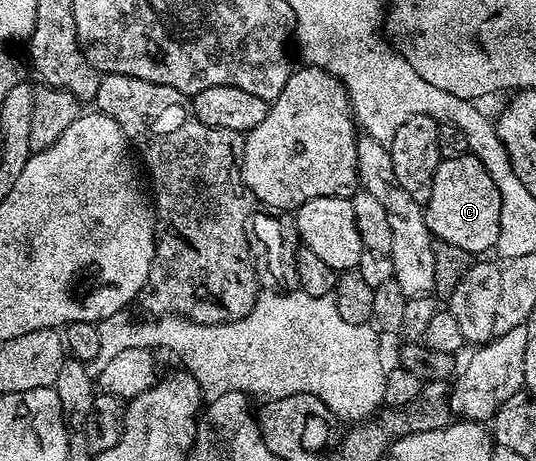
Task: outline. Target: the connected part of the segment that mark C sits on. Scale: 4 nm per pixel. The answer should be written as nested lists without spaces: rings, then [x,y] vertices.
[[[467,152],[464,156],[444,158],[438,163],[436,176],[432,180],[432,196],[424,207],[426,223],[431,235],[439,242],[456,244],[456,248],[464,248],[471,256],[482,256],[485,250],[493,251],[500,236],[500,192],[496,192],[496,184],[492,184],[492,176],[488,176],[488,168],[480,164],[474,155]]]

